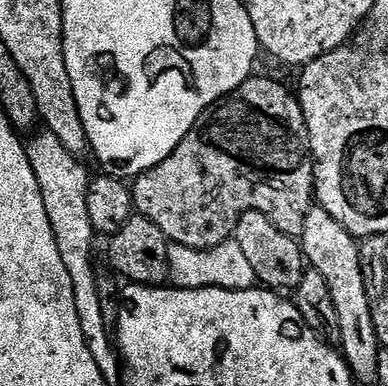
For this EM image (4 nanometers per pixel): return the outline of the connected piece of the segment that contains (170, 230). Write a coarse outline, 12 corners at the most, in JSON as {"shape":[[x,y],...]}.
{"shape":[[249,77],[131,184],[169,244],[266,213],[298,237],[316,164],[300,100]]}

